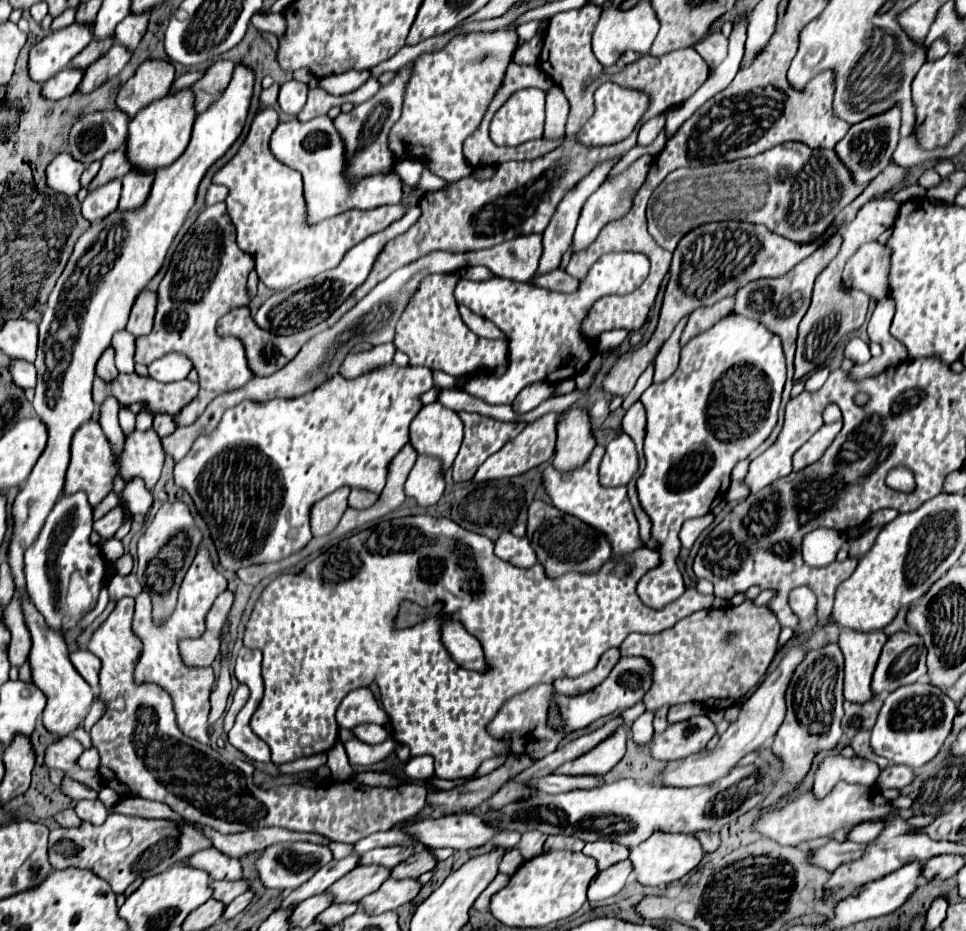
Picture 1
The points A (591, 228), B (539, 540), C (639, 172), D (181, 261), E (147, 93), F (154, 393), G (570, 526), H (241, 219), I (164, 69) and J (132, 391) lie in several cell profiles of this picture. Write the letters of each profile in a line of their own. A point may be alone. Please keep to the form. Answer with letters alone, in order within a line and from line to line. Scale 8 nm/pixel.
A C
B G
D
E I
F J
H

